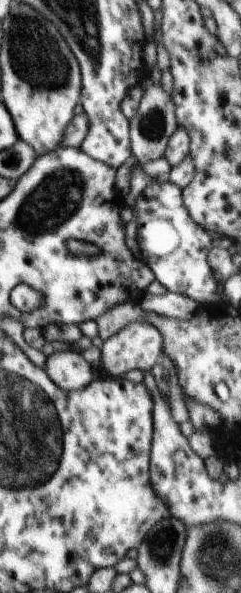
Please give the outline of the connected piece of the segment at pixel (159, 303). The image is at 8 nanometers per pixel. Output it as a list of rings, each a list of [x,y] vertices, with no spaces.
[[[146,291],[139,305],[145,311],[150,311],[169,319],[176,319],[177,321],[190,320],[199,307],[199,304],[194,299],[170,291],[164,295],[153,295]]]

